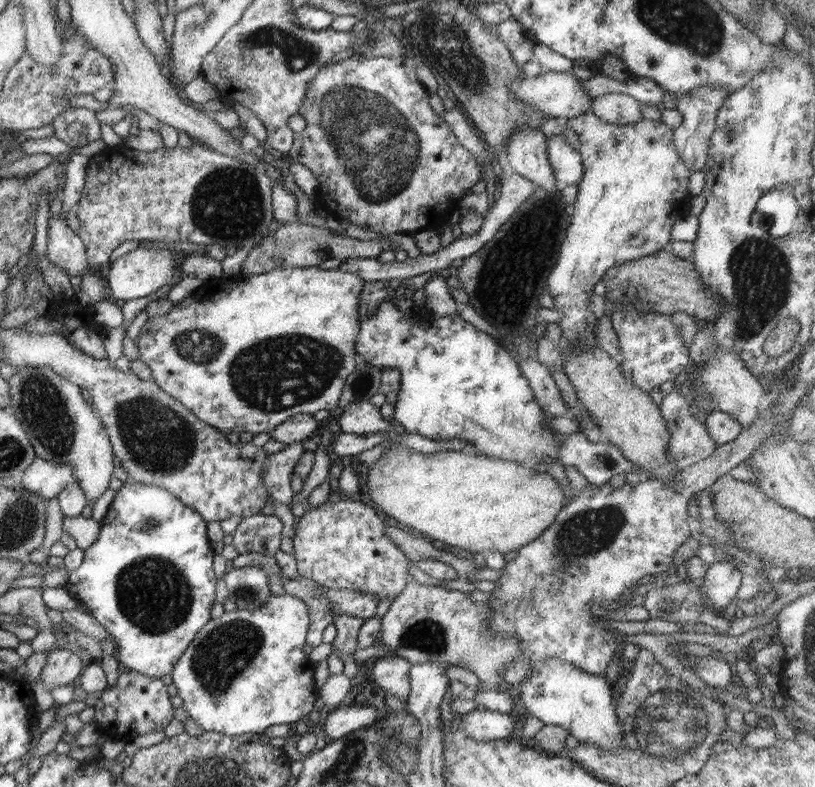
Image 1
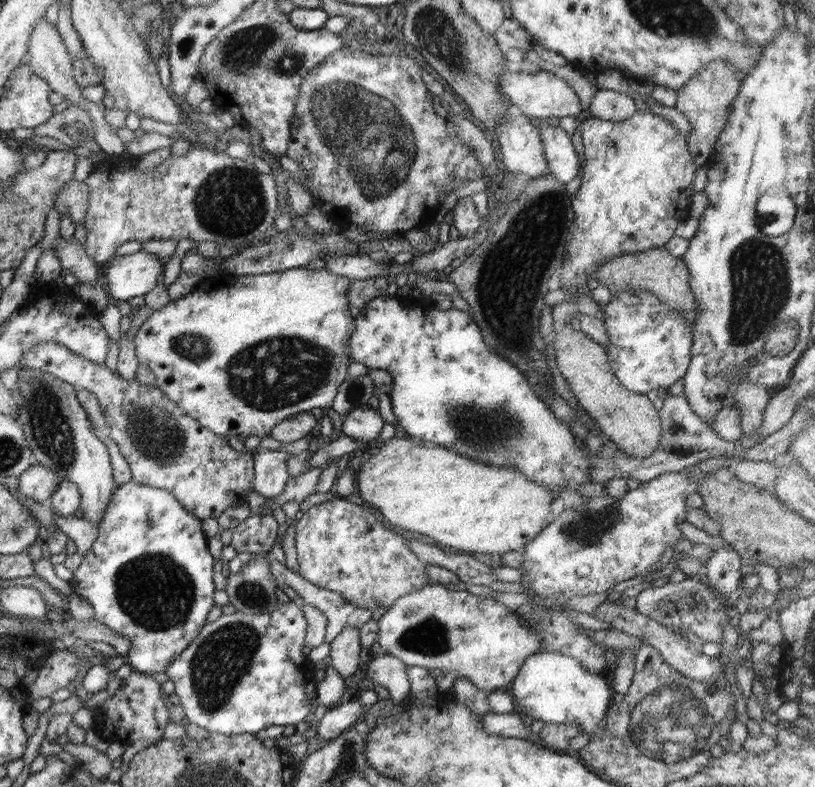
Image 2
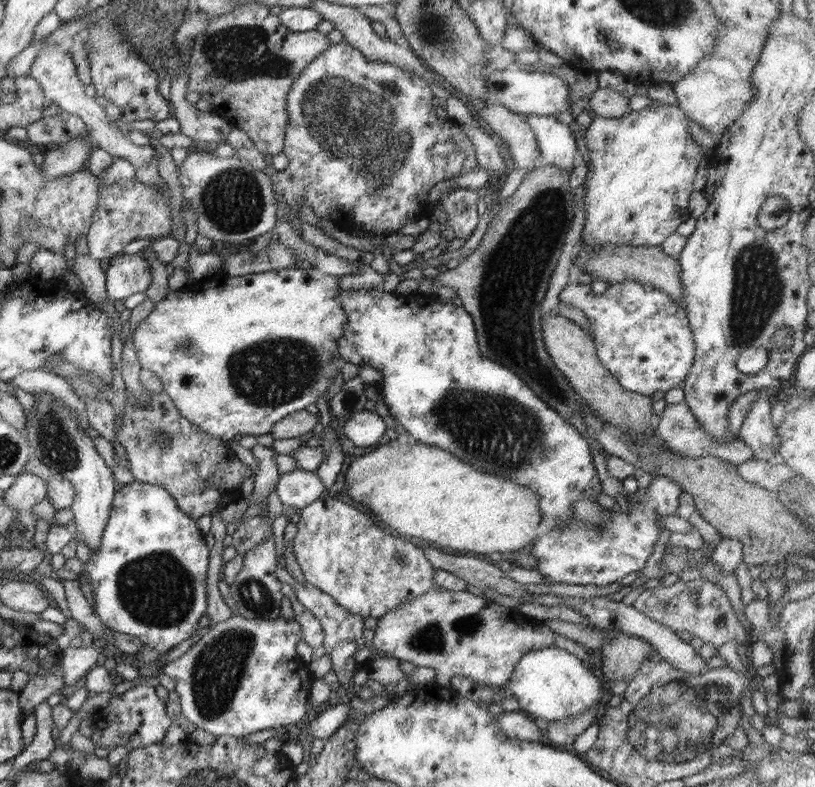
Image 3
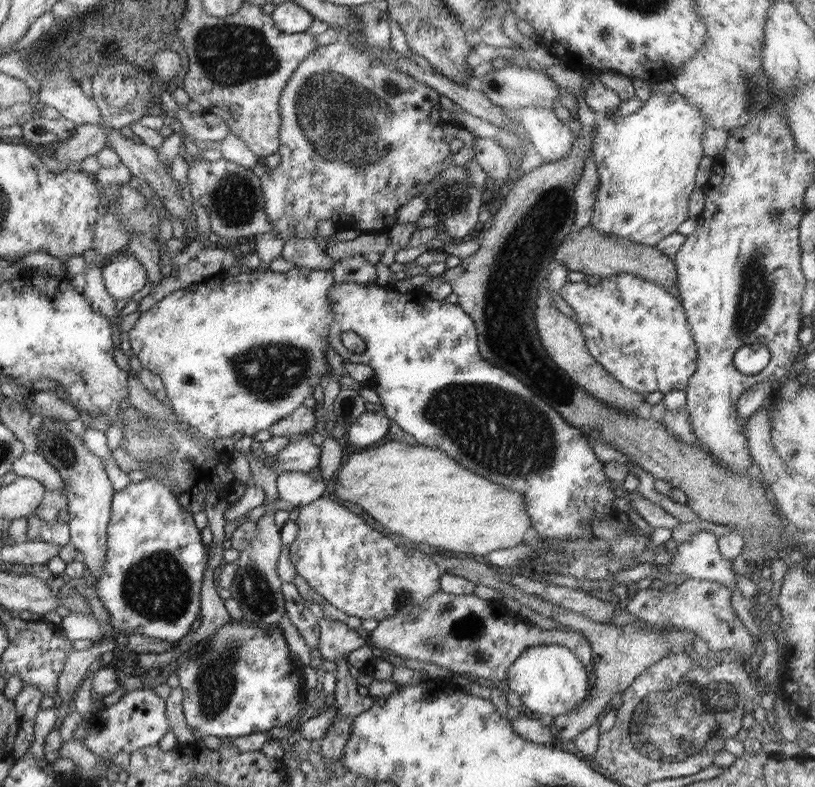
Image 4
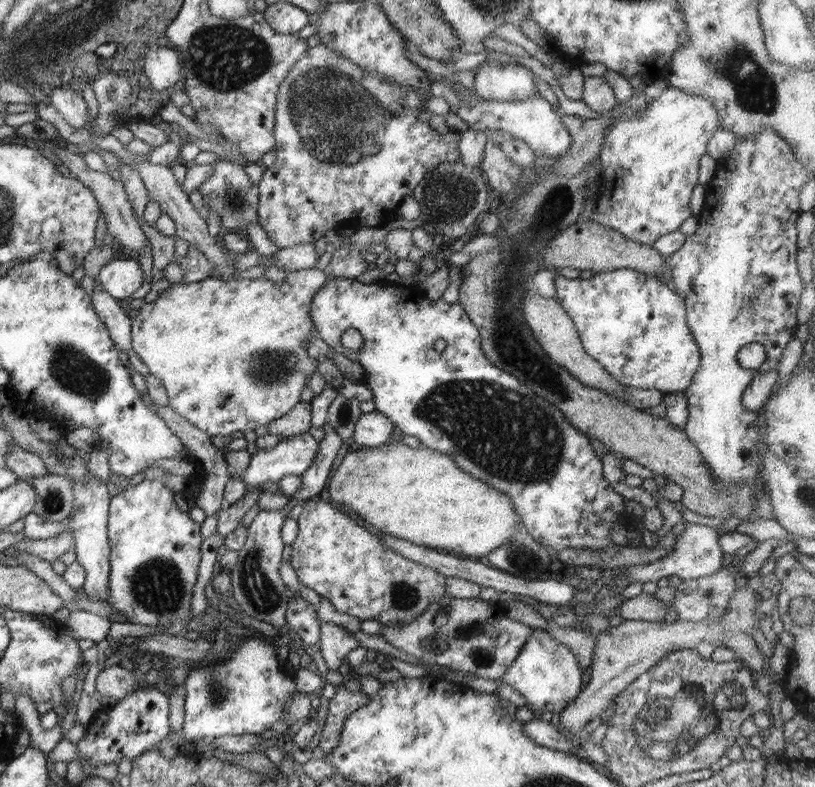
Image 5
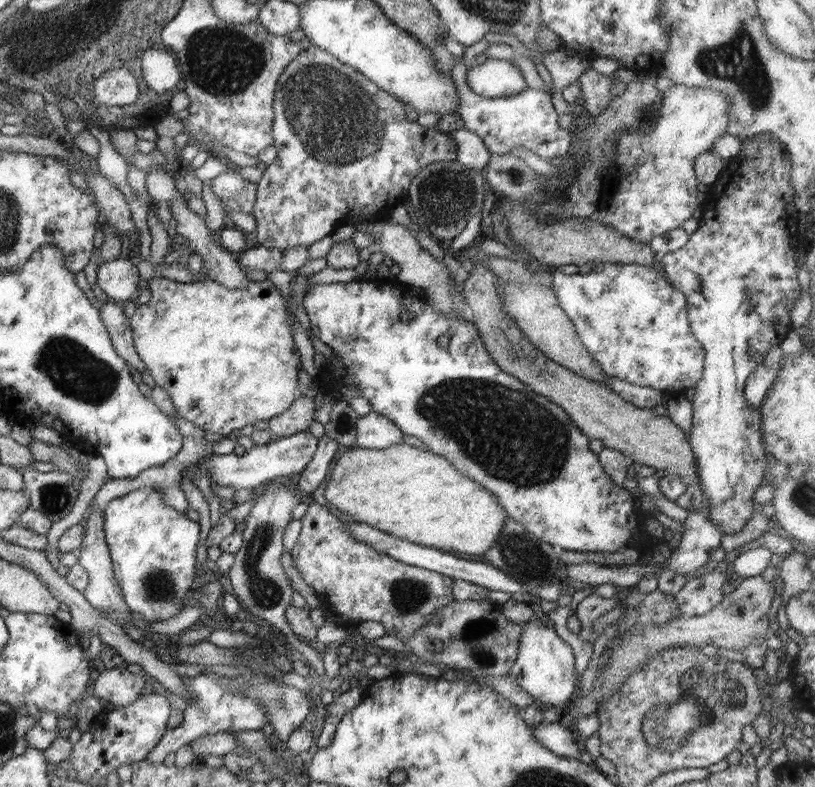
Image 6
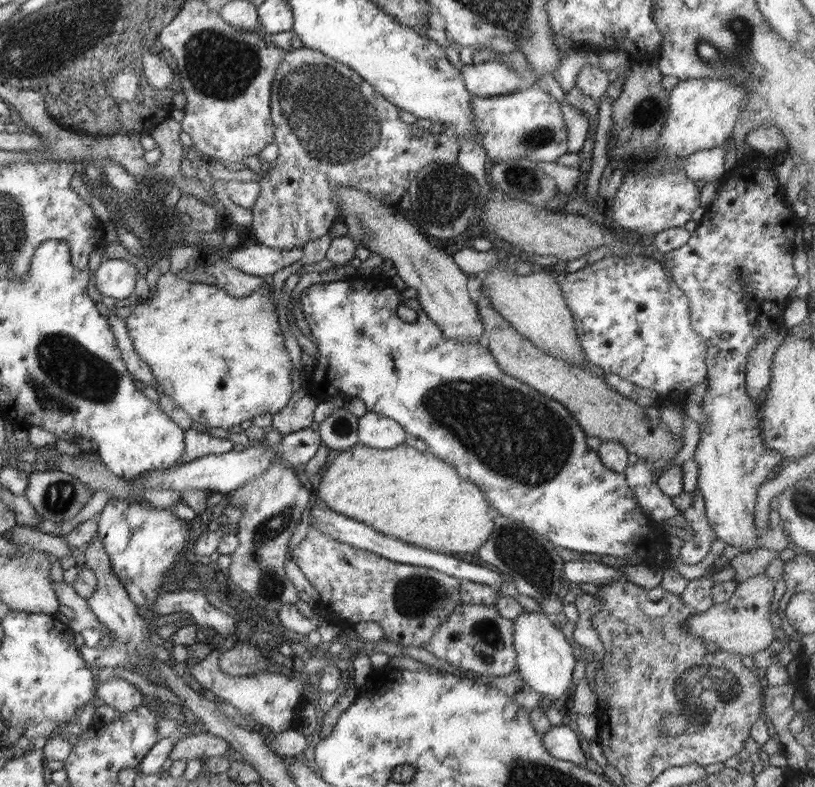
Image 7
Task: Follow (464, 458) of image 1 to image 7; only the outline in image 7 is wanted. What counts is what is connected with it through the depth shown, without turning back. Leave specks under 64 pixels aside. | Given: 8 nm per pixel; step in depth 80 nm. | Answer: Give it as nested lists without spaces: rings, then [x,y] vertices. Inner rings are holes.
[[[358,443],[342,451],[323,468],[317,493],[328,509],[364,522],[374,530],[394,536],[406,544],[428,546],[427,549],[432,552],[475,555],[494,531],[493,515],[489,514],[491,506],[478,486],[462,478],[450,463],[405,443],[388,450],[378,450]]]

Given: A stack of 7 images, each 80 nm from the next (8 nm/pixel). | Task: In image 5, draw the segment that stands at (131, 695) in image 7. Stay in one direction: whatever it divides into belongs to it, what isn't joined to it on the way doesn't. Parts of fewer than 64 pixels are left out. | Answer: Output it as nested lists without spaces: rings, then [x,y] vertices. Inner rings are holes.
[[[112,666],[100,671],[96,680],[97,697],[116,698],[120,701],[128,694],[136,691],[144,677],[136,670],[123,666]]]

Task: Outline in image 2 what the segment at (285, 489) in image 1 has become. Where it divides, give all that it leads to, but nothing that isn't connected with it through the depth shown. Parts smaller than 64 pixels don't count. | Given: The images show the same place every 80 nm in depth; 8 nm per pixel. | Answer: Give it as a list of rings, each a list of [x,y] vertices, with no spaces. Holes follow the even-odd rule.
[[[261,446],[253,452],[253,489],[265,498],[278,496],[290,478],[286,459],[292,456],[285,450],[269,450]]]

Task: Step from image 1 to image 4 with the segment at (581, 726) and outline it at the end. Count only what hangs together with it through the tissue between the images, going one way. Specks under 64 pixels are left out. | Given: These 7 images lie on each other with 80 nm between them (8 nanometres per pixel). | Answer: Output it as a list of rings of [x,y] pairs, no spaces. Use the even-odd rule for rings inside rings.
[[[538,643],[526,649],[508,669],[503,687],[520,695],[523,709],[529,715],[558,716],[572,711],[584,700],[591,687],[592,676],[589,668],[580,663],[579,658],[569,648],[554,643]]]

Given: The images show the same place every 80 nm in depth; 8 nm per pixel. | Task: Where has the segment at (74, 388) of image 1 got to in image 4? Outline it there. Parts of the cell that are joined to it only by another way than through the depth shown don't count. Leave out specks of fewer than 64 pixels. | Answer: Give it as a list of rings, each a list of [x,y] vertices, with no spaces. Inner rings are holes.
[[[48,418],[37,419],[37,421],[42,423],[36,425],[41,442],[39,452],[60,473],[65,482],[71,535],[69,544],[82,553],[84,565],[92,571],[95,584],[102,575],[102,565],[106,561],[106,532],[115,493],[112,482],[108,480],[100,458],[82,443],[81,436],[67,429],[68,422]]]

